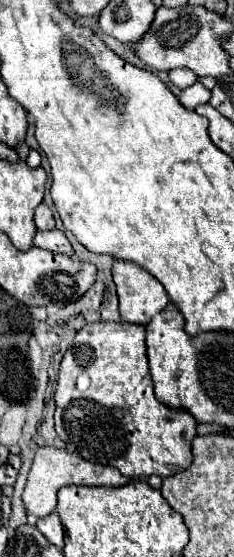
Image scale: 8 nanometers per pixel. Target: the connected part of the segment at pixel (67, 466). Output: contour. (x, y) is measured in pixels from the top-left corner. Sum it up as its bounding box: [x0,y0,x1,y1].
[22,446,128,518]

